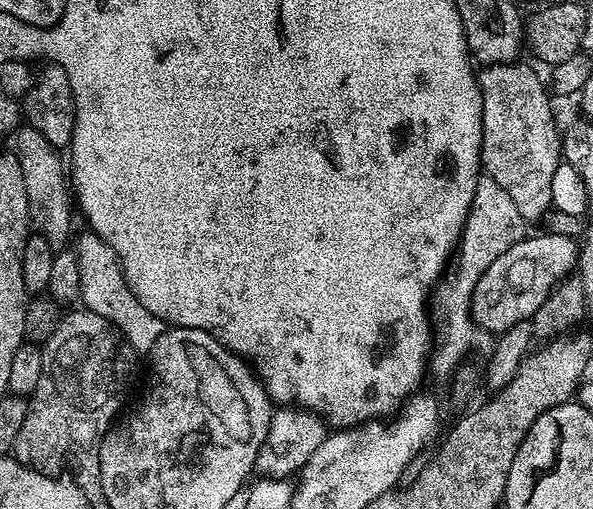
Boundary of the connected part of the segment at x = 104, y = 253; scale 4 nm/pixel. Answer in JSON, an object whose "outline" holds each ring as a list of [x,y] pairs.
{"outline":[[[90,229],[83,231],[76,245],[73,245],[75,255],[78,257],[79,299],[82,306],[114,324],[121,336],[138,354],[150,353],[153,345],[157,345],[157,341],[164,333],[163,320],[149,313],[129,290],[128,283],[124,279],[123,267],[113,253],[112,247],[95,231]]]}

